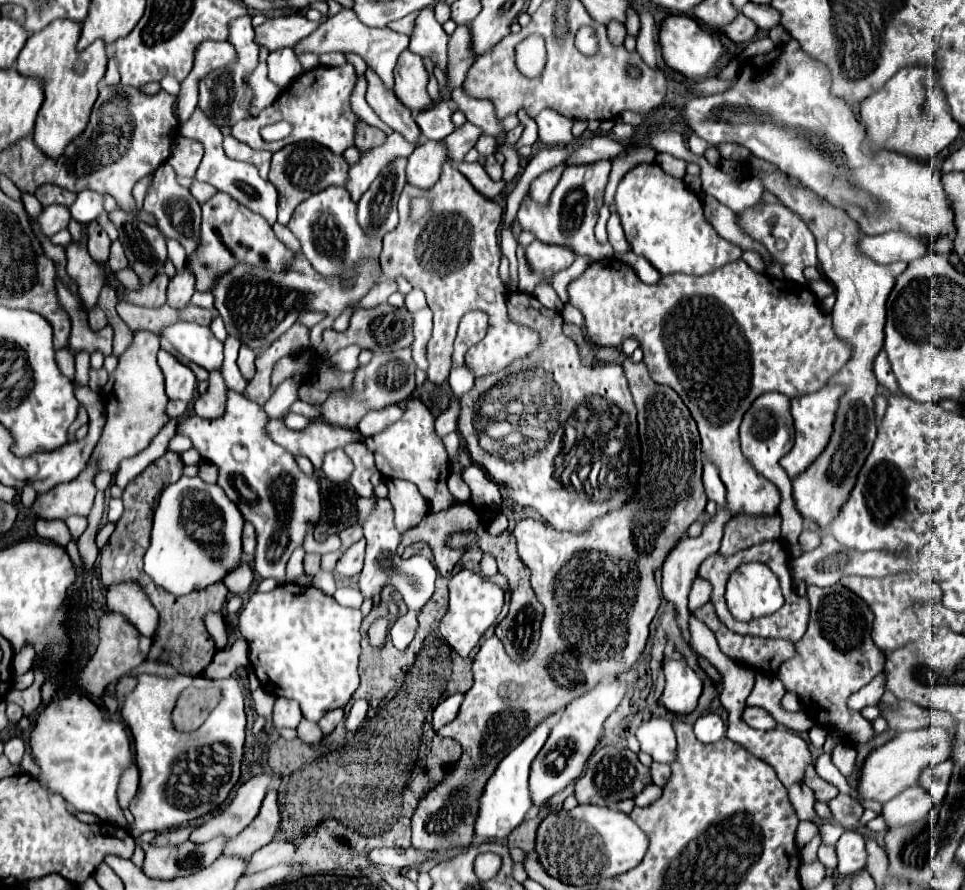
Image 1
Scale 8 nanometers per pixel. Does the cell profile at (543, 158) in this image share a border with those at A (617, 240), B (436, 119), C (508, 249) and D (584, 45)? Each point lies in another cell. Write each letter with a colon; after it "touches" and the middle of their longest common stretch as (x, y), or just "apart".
A: apart
B: apart
C: touches (507, 229)
D: apart

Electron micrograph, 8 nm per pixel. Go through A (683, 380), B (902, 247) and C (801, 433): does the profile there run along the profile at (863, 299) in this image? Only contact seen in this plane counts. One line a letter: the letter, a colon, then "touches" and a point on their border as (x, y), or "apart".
A: touches (842, 341)
B: touches (873, 259)
C: touches (832, 426)

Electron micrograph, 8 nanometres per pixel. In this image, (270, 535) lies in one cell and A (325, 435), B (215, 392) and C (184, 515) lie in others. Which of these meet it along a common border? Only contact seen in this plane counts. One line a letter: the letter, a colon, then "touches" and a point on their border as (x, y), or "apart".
A: touches (276, 442)
B: touches (217, 417)
C: touches (231, 500)

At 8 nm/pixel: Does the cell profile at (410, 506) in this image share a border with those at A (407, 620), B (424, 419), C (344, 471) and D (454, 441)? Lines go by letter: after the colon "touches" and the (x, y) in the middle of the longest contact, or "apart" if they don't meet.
A: touches (393, 516)
B: touches (416, 487)
C: apart
D: apart

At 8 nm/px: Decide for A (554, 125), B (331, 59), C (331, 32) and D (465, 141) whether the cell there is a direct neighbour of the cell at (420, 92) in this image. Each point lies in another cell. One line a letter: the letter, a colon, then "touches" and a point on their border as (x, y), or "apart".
A: apart
B: apart
C: touches (394, 68)
D: apart

